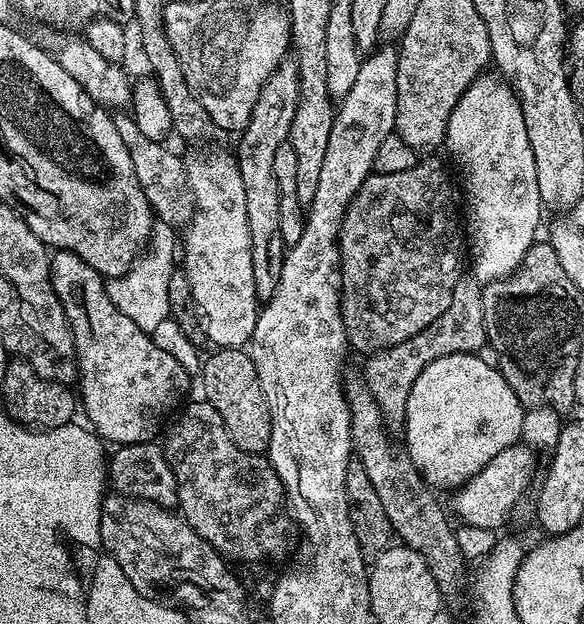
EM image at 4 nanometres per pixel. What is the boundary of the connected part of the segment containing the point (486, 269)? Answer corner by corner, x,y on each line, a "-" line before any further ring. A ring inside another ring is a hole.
480,75
480,77
464,91
461,95
461,99
457,99
457,107
453,107
453,115
449,115
449,127
447,128
447,140
445,142
445,149
451,152
452,159
459,164
459,169
463,172
463,189
461,185
461,193
462,196
463,193
467,196
467,205
465,201
465,233
469,238
469,245
472,245
471,261
475,264
475,274
473,274
473,277
474,280
479,283
501,281
505,277
510,277
511,274
519,268
520,263
525,259
525,255
531,252
532,245
536,244
537,237
535,237
535,232
539,229
539,212
544,212
545,209
537,185
537,163
533,157
533,147
529,145
529,131
525,125
525,115
521,109
519,96
502,76
487,76
488,75

